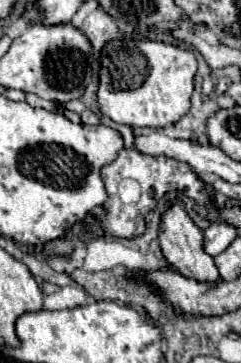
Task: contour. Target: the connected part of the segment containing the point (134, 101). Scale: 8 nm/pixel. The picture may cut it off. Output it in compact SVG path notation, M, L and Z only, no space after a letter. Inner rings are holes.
M155 40L111 42L101 54L101 82L97 90L99 106L117 124L133 128L165 128L175 124L189 110L197 60L193 52Z

